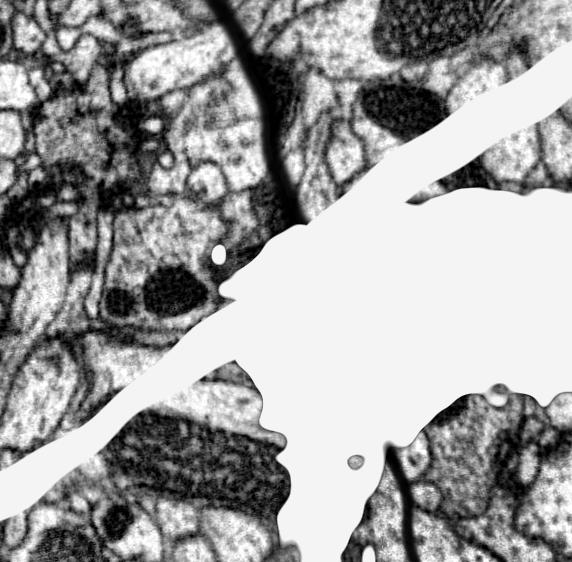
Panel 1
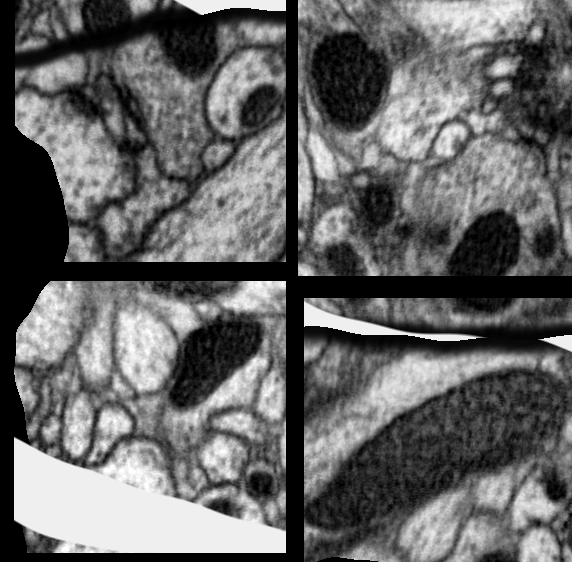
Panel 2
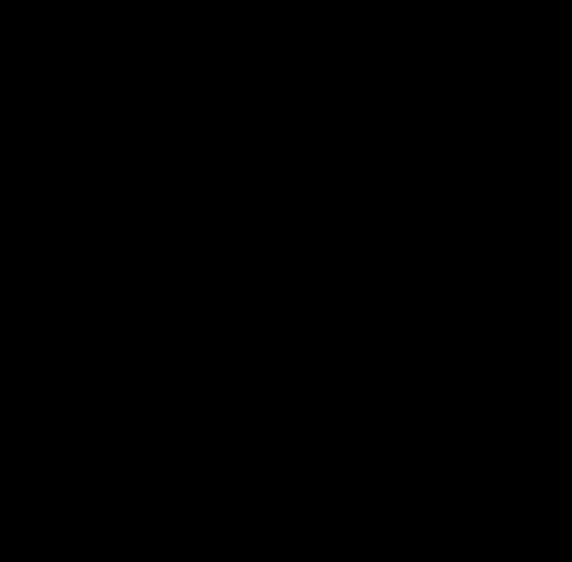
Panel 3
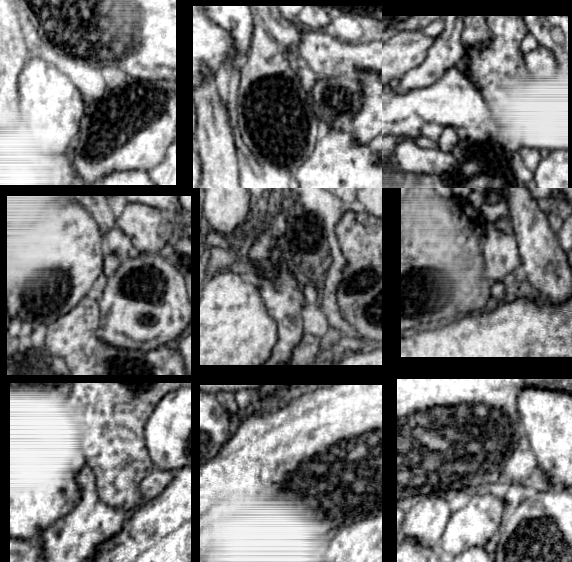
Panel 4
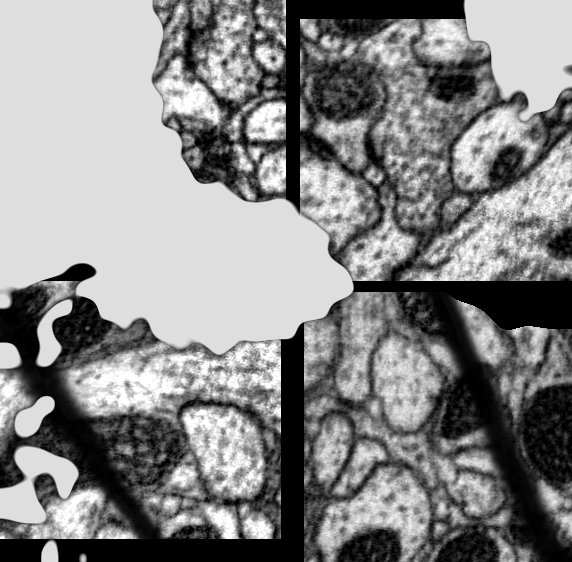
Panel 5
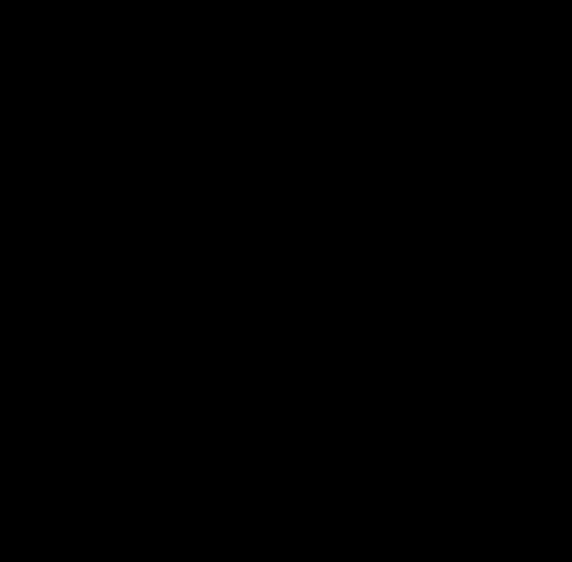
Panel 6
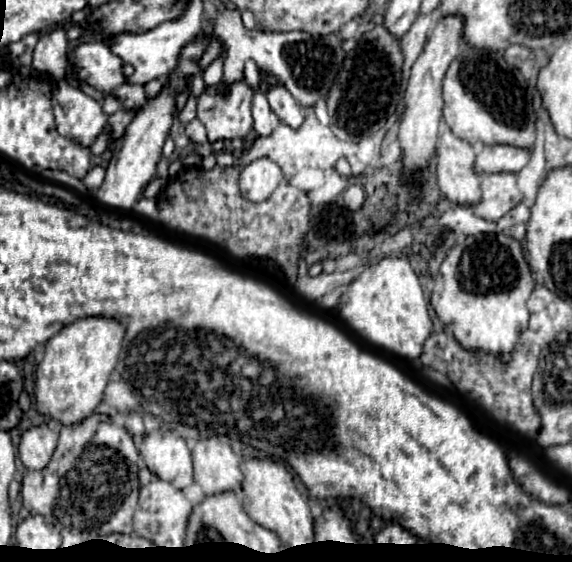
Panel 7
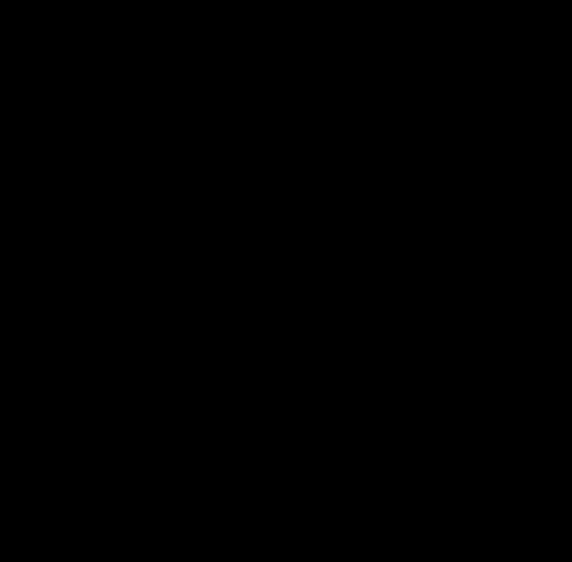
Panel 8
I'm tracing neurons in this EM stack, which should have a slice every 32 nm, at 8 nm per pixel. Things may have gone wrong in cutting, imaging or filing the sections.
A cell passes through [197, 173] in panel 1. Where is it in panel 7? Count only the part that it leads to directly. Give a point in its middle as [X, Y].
[259, 181]

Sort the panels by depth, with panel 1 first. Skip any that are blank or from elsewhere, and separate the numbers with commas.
1, 2, 4, 5, 7

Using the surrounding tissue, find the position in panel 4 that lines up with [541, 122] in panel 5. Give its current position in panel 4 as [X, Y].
[219, 407]

